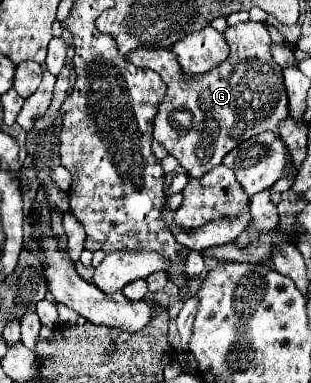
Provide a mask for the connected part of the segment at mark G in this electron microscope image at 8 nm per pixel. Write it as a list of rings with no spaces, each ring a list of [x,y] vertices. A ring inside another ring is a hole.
[[[253,20],[229,26],[225,40],[229,42],[231,56],[209,72],[199,74],[199,78],[183,74],[173,50],[141,48],[129,54],[131,64],[155,70],[167,84],[165,98],[155,116],[153,138],[163,144],[193,178],[201,178],[219,166],[223,156],[243,140],[265,130],[277,134],[277,124],[289,116],[281,66],[271,58],[271,36],[265,26]]]

